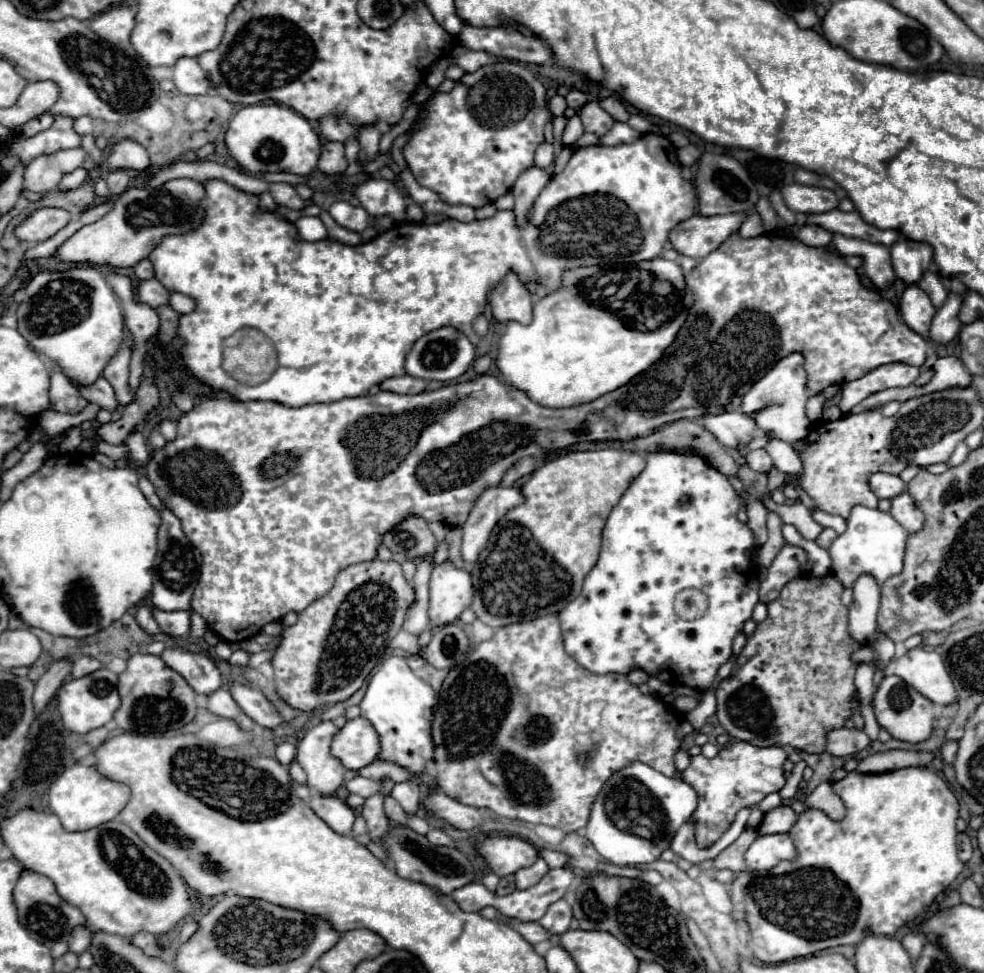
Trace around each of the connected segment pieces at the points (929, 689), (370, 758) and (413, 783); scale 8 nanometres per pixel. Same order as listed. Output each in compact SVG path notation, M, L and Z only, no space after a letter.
M909 649L905 655L893 661L893 673L933 703L949 705L955 701L955 687L947 675L943 657L933 649Z
M365 717L347 721L335 735L331 753L341 759L347 769L361 769L377 759L381 751L381 737Z
M409 779L409 781L403 781L403 783L397 783L391 791L391 795L401 803L401 807L415 815L419 811L419 805L421 805L421 785L417 779Z

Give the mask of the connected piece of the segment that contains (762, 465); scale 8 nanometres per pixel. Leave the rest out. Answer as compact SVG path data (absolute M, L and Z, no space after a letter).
M755 449L747 453L747 463L755 467L755 471L769 471L773 467L773 461L765 449Z

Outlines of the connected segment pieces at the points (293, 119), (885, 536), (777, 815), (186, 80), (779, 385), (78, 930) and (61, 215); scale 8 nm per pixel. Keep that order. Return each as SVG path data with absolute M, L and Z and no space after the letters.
M279 103L243 107L231 119L225 143L233 159L251 175L263 171L287 171L295 175L309 175L311 171L315 171L321 155L321 141L311 123L303 119L303 115Z
M855 505L853 525L847 525L847 531L829 545L829 555L833 559L833 575L843 583L843 587L851 587L855 579L863 573L873 575L877 583L883 585L891 575L897 575L903 569L905 539L905 527L901 527L889 513L881 509Z
M779 805L779 807L771 809L769 813L765 813L765 817L763 817L757 831L761 835L763 833L787 833L793 827L795 819L797 819L797 813L791 807Z
M181 57L173 65L173 83L185 95L205 95L211 87L201 67L195 63L195 59L189 57Z
M797 351L789 353L749 389L741 405L743 413L751 415L759 429L773 431L777 439L787 441L787 443L805 439L811 429L811 421L805 415L805 403L807 403L809 391L807 391L807 373L803 365L805 365L803 353L797 353Z
M77 925L71 933L71 939L69 939L69 951L73 953L83 953L89 949L91 945L91 927L89 925Z
M41 207L41 209L33 211L19 227L15 227L15 237L21 241L39 243L43 239L53 237L69 221L71 221L71 215L67 211Z

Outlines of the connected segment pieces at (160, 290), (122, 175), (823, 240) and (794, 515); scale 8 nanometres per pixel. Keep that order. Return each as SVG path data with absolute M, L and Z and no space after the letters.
M153 277L147 281L141 281L137 287L137 297L141 303L151 305L153 309L157 309L159 305L167 305L169 301L169 291Z
M125 169L111 171L111 173L107 175L107 185L109 185L109 189L111 189L113 195L121 195L121 193L127 189L127 185L129 185L129 175L127 175L127 171L125 171Z
M803 225L795 237L809 247L827 247L833 241L833 235L829 231L823 231L823 227L811 227L811 225Z
M775 505L773 509L783 523L791 523L797 527L797 531L801 535L805 535L805 539L817 541L817 537L823 533L823 525L815 523L809 509L805 505Z

